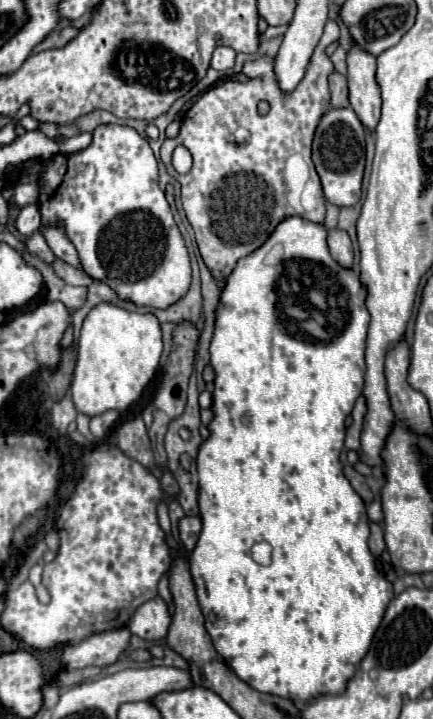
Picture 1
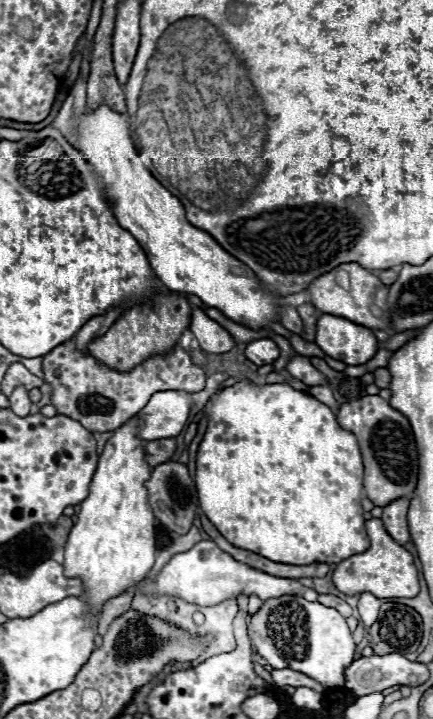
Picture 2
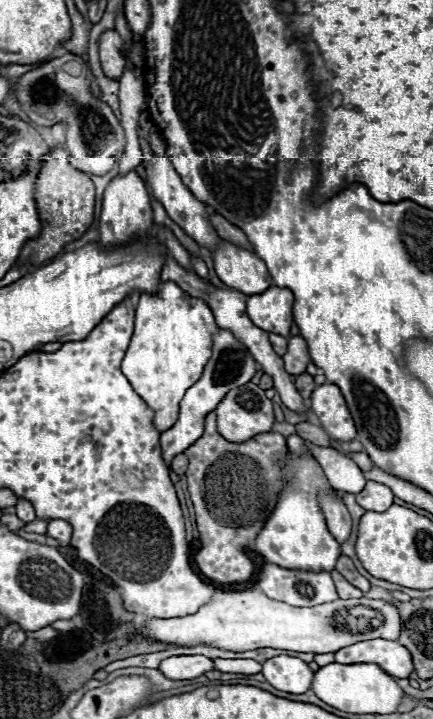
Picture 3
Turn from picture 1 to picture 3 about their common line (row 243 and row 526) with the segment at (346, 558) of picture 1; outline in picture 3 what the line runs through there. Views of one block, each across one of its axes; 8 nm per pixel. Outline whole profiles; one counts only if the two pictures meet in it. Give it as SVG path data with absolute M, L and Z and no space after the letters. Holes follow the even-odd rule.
M290 454L288 460L288 478L294 480L288 490L284 490L284 498L276 504L276 510L272 512L272 518L264 524L264 530L256 538L256 552L264 556L266 562L288 568L288 570L326 570L332 572L336 566L336 560L340 556L340 544L330 536L324 514L318 506L318 490L330 490L332 486L326 480L320 464L312 458L300 458ZM304 478L306 478L306 490L304 490Z

